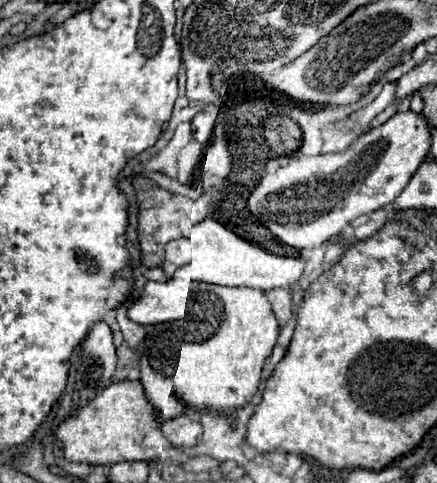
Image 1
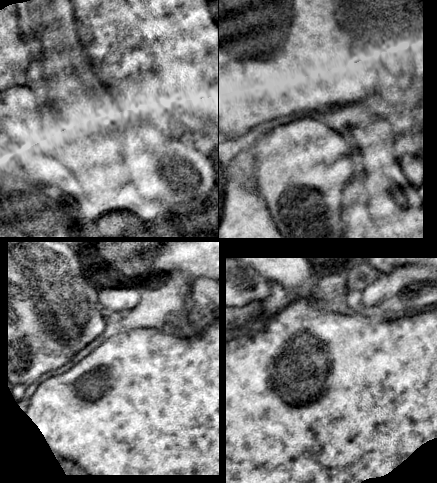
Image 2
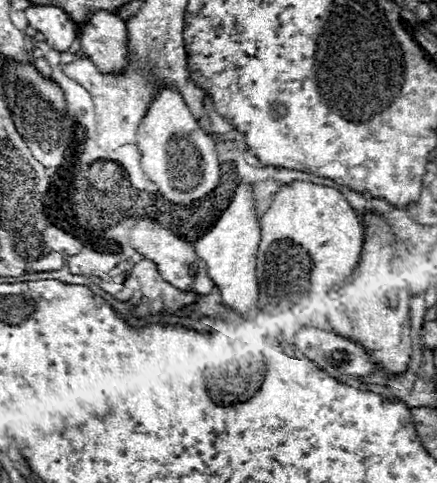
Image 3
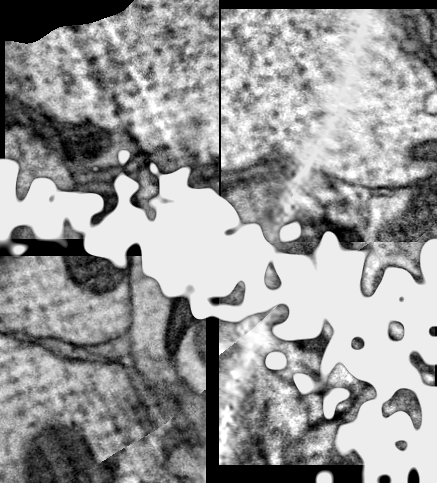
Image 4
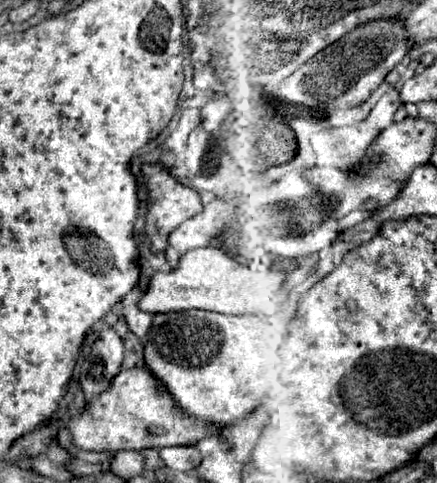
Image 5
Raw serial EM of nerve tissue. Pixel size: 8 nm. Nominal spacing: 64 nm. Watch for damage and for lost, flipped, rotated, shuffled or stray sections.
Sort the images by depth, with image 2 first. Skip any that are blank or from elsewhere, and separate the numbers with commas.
2, 3, 5, 1, 4

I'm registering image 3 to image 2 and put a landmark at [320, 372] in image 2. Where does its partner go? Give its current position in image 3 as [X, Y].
[251, 386]

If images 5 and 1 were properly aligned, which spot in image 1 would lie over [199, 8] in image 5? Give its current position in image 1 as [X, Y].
[194, 19]

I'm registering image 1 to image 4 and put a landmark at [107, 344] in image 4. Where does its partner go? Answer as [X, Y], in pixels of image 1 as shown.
[278, 314]

